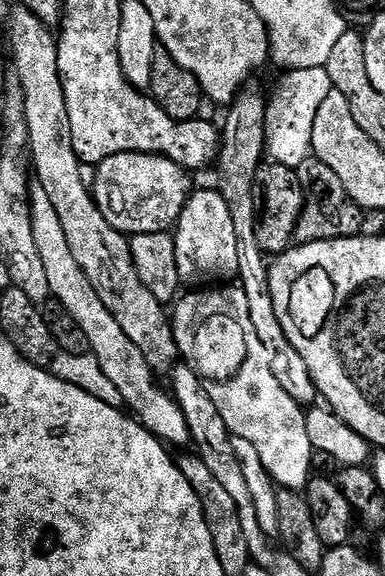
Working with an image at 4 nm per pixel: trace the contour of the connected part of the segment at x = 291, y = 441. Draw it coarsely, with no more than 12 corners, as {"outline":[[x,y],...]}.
{"outline":[[277,383],[227,413],[279,489],[313,476],[304,406]]}

